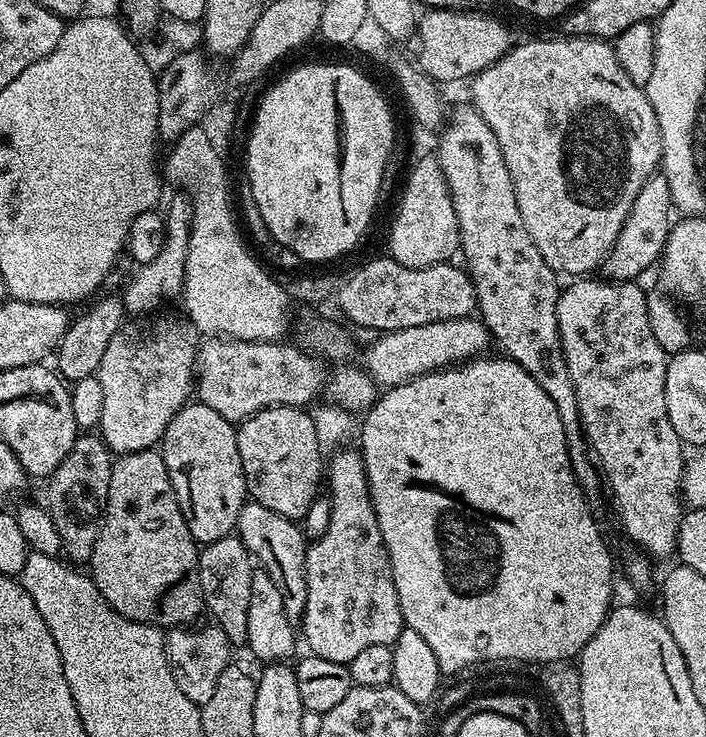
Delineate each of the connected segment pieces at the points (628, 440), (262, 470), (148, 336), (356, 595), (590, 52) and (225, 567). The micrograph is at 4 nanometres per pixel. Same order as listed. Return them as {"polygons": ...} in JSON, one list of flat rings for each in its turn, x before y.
{"polygons":[[[585,279,584,285,579,288,579,283,572,282,569,288,565,287,560,294,558,302,558,330,560,331,561,348,564,351,566,370,570,372,570,382,574,384,574,394,578,400,580,420,584,424,584,436,588,440,588,447,602,473,603,483,612,491,612,508,616,511,616,520,620,528,633,540,635,547,649,557,672,556,676,551,676,539,678,538,678,526,682,515,682,497,680,483,684,477,686,463,680,435,674,430,674,426,668,417,666,410,666,370,669,357,658,346,658,338,654,338,654,330,650,330,650,318,648,317,648,296,639,288,636,282,603,282]],[[290,406,267,408,254,414,248,420,239,421,236,428,236,441,238,442,238,458,242,458,242,470,246,478,249,497,255,503,274,510,274,514,282,514,282,518,303,521,311,504,321,495,322,473,326,468,326,460,318,446,318,434,314,430,311,415,304,408]],[[179,315,155,316,139,322,125,323,124,327,118,330,118,334,110,338,110,343,106,345,106,354,102,354,100,368,96,371,95,377,100,380,103,391,98,435,114,454,155,449,170,418,174,418,174,414,178,414,178,410,189,403,194,392,194,373,198,368,198,349,202,343,196,327]],[[340,450,331,457,326,468,326,496,332,501,330,524,320,540,311,541,306,558,306,610,302,621,302,640,308,643,307,651,329,662,348,664,369,646,393,645,400,631,406,626,398,602,398,590,394,586,394,574,388,551,378,530,378,518,374,514,372,495,368,489,368,475,364,469,364,457,359,451]],[[571,34,563,38,565,40,528,40,525,44,517,43,509,48,501,60,471,77,470,100,480,111,482,118,486,118,490,130,494,130,498,146,502,146,502,158,506,158,506,170,510,170,510,182,514,182,514,198,518,198,518,214,522,214,522,222,526,222,526,230,530,238,534,238,534,246,538,246,542,258,546,258,553,272,565,272,566,275,572,276,568,278,580,278,588,274,583,272,588,272,591,268,599,269,603,265,605,256,614,246,630,214,630,206,634,206,634,198,638,198,638,190,642,190,642,186,651,176,657,175,662,158,662,136,658,134,658,118,654,118,654,108,650,106,648,95,644,93,641,85,626,78,626,72,622,70,616,57,615,47,607,39]],[[233,534,223,536,214,542,203,545,200,548,200,557,198,558,198,582,202,586,202,598,207,615,213,616,215,627,226,634,226,638,233,646,247,645,248,635,248,608,250,607,250,582,254,571,254,558,248,553,248,548,240,540,239,535]]]}

